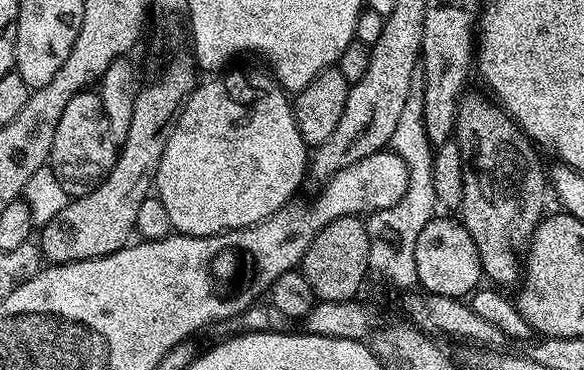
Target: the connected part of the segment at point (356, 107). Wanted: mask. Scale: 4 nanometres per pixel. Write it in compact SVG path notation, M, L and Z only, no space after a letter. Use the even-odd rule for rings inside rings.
M371 63L367 73L357 83L352 84L347 97L347 105L343 105L343 117L339 117L339 125L335 125L335 133L319 146L312 148L307 159L307 175L318 185L324 185L337 173L355 165L355 161L363 161L363 157L371 157L376 151L386 150L393 142L395 124L403 114L403 105L411 93L412 79L418 74L416 63Z

